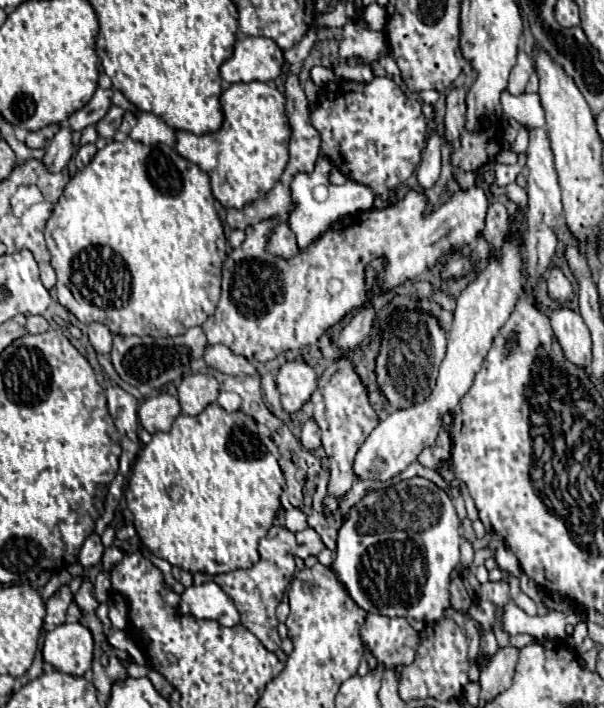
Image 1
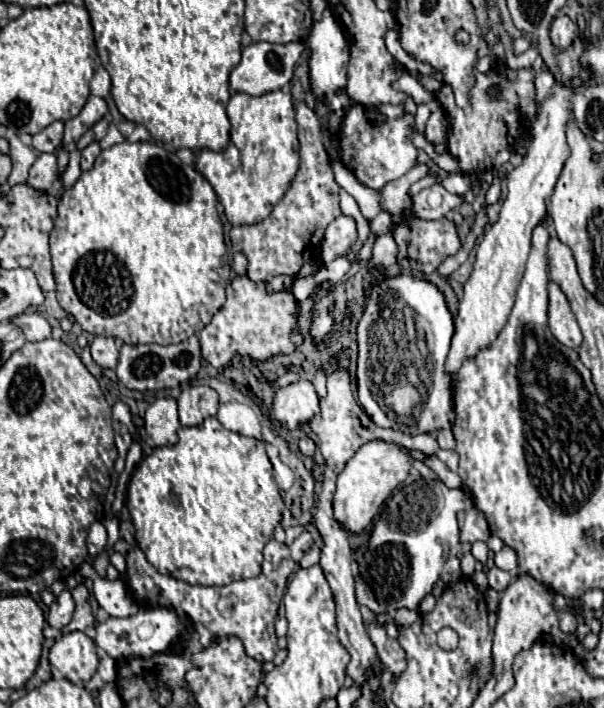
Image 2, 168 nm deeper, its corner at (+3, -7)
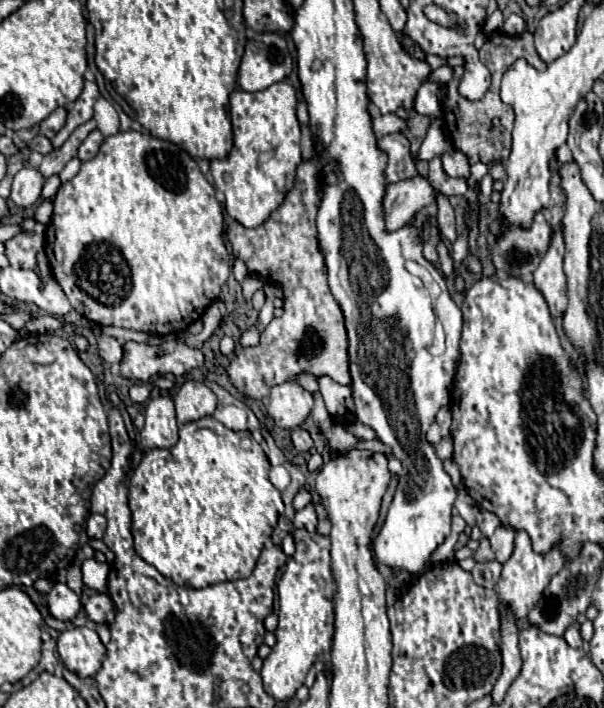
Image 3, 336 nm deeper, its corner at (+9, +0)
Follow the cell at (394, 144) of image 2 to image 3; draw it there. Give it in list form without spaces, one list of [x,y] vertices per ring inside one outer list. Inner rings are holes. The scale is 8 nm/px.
[[[387,134],[379,140],[379,148],[389,156],[385,178],[387,182],[399,182],[401,178],[413,178],[417,168],[409,152],[409,140],[403,134]]]

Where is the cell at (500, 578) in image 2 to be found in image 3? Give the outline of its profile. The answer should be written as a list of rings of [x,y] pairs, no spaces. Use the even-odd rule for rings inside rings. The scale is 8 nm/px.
[[[481,538],[479,540],[479,548],[475,552],[475,562],[487,562],[487,560],[493,560],[493,558],[495,558],[495,554],[493,554],[493,550],[489,546],[489,540]]]

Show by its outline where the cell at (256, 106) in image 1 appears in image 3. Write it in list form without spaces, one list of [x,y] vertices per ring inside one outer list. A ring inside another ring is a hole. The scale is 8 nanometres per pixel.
[[[277,82],[261,92],[235,90],[231,94],[231,122],[235,144],[225,160],[211,162],[215,188],[225,194],[225,210],[247,228],[257,228],[277,210],[301,164],[301,130],[297,120],[297,96],[289,82]]]

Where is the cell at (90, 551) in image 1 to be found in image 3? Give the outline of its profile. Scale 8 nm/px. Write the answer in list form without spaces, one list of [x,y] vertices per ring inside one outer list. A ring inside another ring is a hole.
[[[91,514],[87,520],[87,536],[89,538],[103,538],[107,528],[107,520],[103,514]]]

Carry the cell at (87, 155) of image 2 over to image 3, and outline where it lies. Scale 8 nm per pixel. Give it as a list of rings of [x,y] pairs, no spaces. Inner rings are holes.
[[[93,130],[93,132],[81,142],[81,146],[77,148],[77,158],[79,158],[79,160],[91,160],[91,158],[99,152],[99,146],[101,146],[103,140],[105,140],[103,134],[101,134],[99,130]]]

